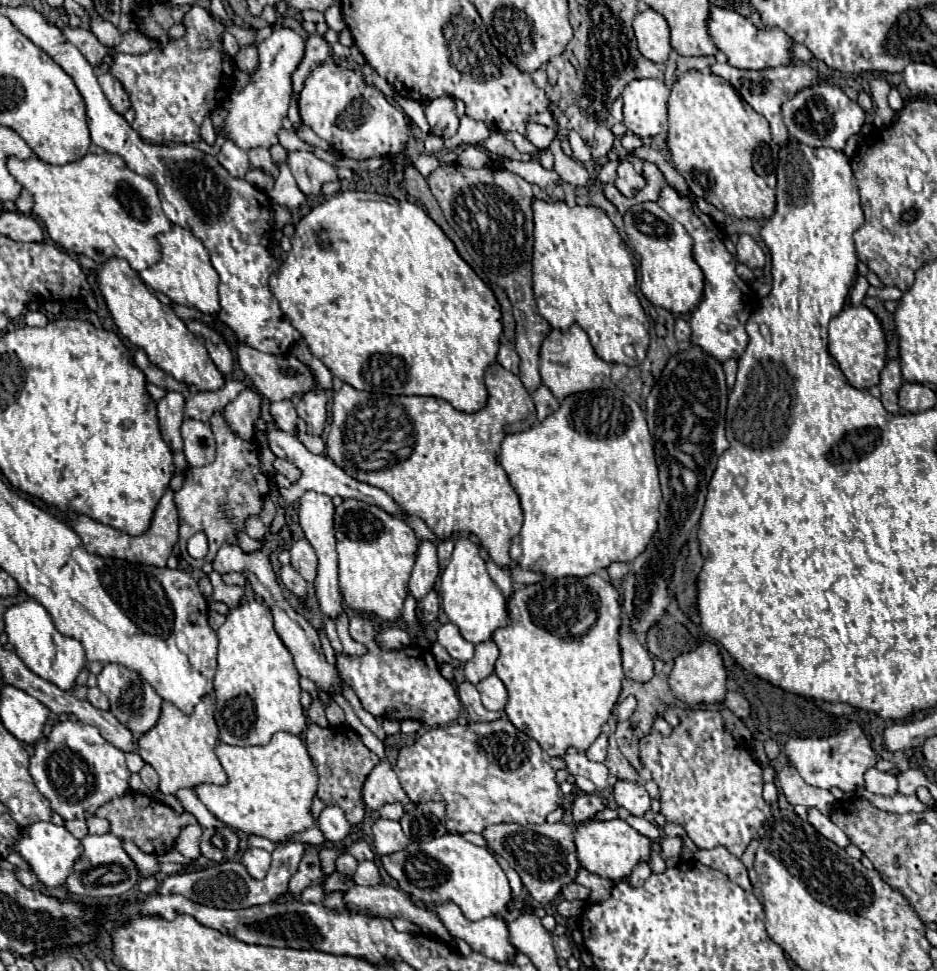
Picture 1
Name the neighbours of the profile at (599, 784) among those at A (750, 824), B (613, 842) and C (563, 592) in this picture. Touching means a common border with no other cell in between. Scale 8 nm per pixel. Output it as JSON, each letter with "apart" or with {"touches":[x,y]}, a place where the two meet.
{"A":"apart","B":"apart","C":{"touches":[574,747]}}

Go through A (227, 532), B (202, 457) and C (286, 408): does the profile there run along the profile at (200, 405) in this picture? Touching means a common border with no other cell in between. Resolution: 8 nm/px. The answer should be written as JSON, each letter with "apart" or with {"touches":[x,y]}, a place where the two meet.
{"A":{"touches":[212,414]},"B":{"touches":[197,419]},"C":"apart"}

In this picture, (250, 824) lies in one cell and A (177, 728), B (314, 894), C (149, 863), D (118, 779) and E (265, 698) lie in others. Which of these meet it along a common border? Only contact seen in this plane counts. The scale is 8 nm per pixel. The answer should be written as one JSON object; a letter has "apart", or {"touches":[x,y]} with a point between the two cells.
{"A":{"touches":[220,765]},"B":"apart","C":"apart","D":"apart","E":{"touches":[261,744]}}

